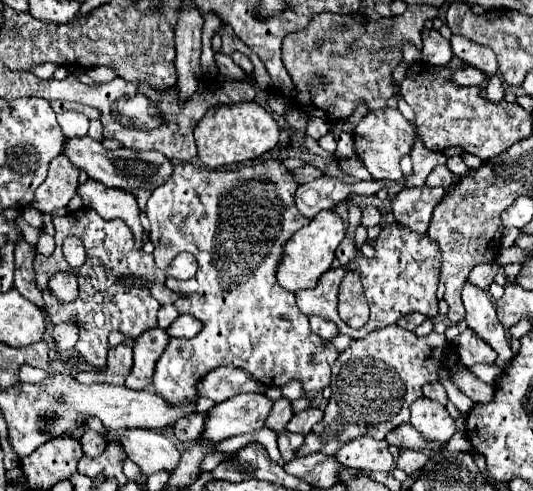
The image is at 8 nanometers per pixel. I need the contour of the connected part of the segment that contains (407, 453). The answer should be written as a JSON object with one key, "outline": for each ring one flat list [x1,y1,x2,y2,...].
{"outline":[[401,450,401,454,397,456,397,462,395,466,407,474,413,474,413,472,419,472,425,464,429,456,425,452,417,452,417,450]]}

